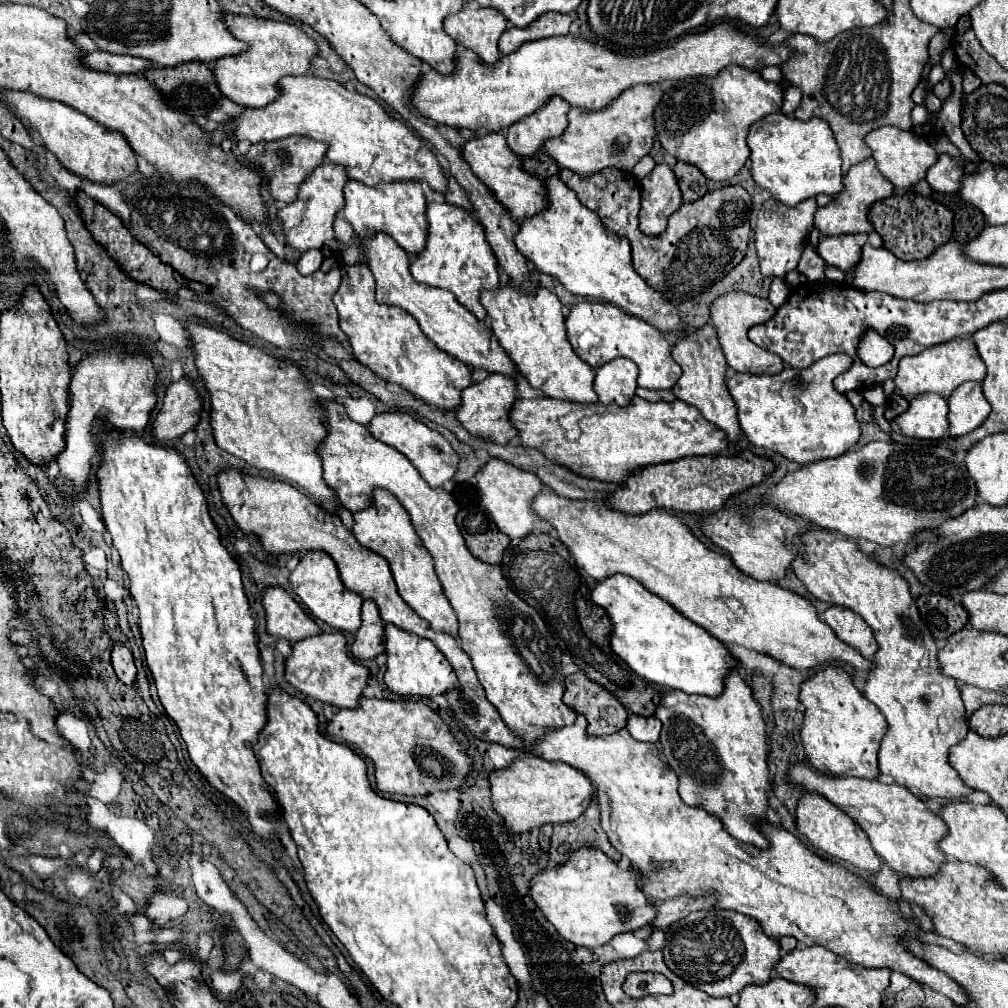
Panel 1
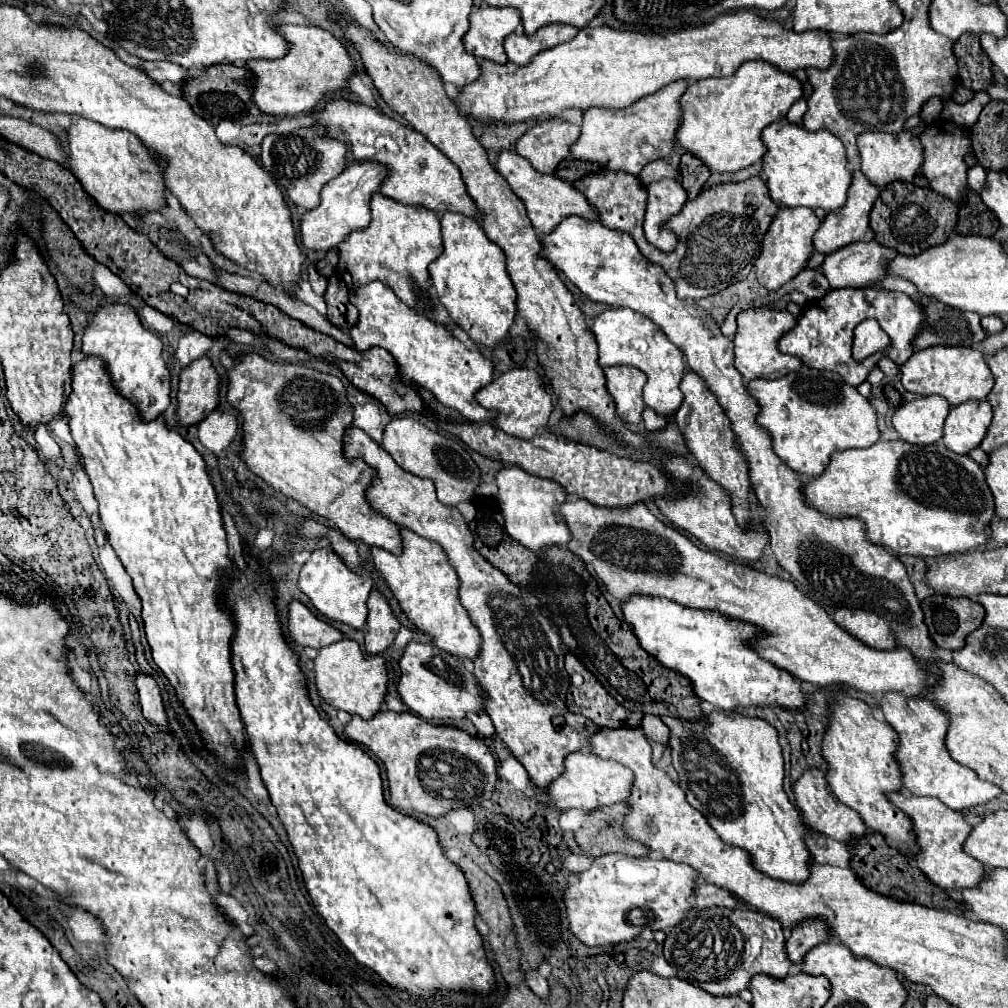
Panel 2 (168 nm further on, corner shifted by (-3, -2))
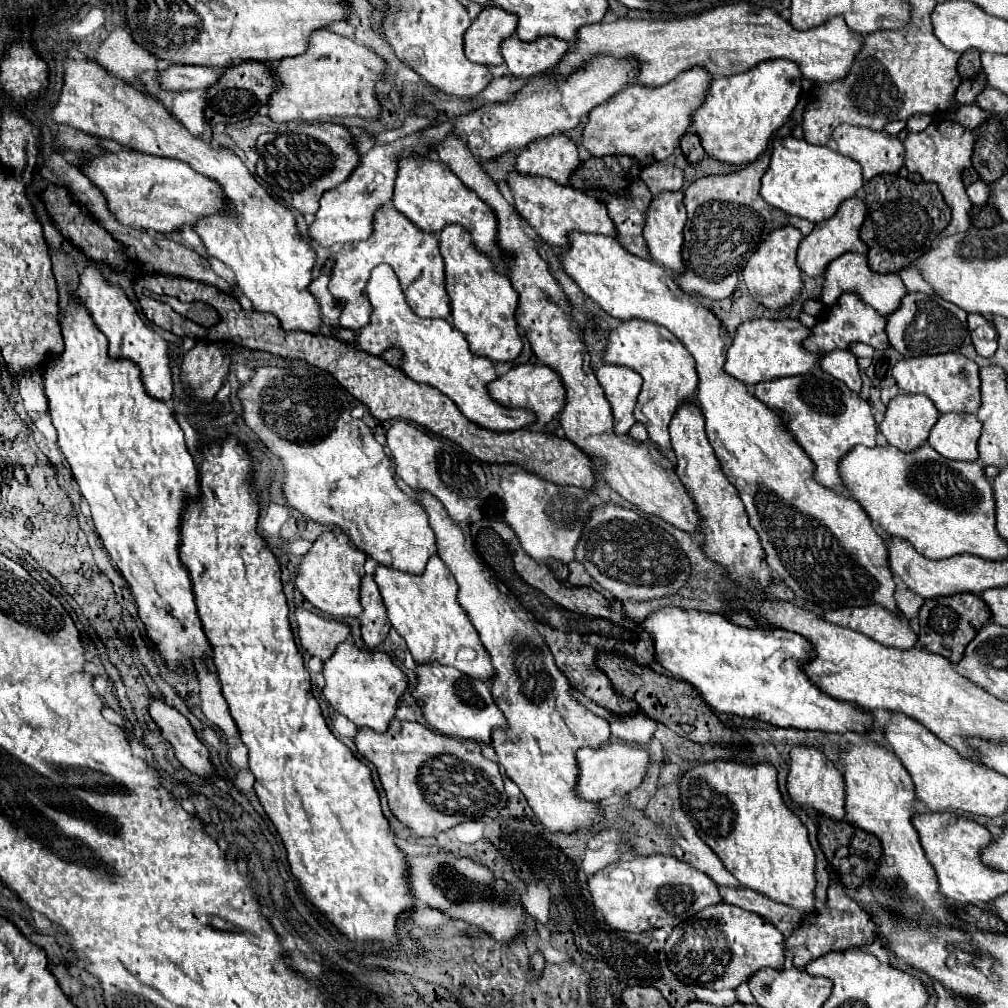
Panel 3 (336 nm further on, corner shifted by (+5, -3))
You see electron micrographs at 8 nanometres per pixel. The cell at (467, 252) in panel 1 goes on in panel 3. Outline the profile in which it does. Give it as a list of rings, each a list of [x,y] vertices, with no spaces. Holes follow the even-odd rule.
[[[447,225],[439,233],[439,249],[445,259],[445,277],[447,293],[451,299],[453,325],[465,333],[469,349],[475,355],[483,355],[493,363],[515,361],[523,349],[521,335],[517,331],[515,309],[519,305],[517,293],[511,287],[511,281],[497,273],[493,261],[481,255],[473,243],[467,229],[461,225]]]

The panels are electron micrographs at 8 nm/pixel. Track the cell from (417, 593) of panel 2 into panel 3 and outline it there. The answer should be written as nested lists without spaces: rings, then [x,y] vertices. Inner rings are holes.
[[[437,555],[431,557],[423,575],[411,575],[379,565],[375,571],[375,581],[383,595],[389,621],[405,639],[415,663],[427,665],[437,661],[481,681],[495,677],[491,657],[479,641],[473,623],[469,623],[465,609],[457,601],[457,583],[447,565]]]

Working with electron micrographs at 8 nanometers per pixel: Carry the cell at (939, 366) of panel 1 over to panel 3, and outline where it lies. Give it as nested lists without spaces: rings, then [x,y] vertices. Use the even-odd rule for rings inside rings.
[[[941,353],[927,357],[907,357],[893,367],[893,379],[899,389],[907,393],[923,393],[937,407],[939,415],[945,413],[977,413],[981,405],[979,395],[979,367],[959,353]]]

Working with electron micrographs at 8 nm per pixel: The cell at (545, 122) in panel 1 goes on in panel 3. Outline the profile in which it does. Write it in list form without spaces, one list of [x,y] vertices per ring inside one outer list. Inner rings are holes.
[[[551,135],[529,143],[517,155],[517,173],[553,179],[559,185],[567,185],[571,171],[579,167],[581,159],[575,143],[567,135]]]

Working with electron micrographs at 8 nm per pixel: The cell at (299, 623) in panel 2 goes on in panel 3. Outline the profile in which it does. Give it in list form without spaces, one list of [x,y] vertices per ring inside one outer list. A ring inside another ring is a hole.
[[[297,609],[295,619],[301,647],[321,661],[327,661],[335,653],[337,645],[351,635],[351,627],[347,623],[319,617],[305,609]]]

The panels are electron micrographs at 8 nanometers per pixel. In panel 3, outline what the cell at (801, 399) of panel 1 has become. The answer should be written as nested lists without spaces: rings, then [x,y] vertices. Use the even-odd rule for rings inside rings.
[[[819,365],[805,375],[781,377],[759,383],[755,385],[755,397],[771,409],[779,409],[781,413],[785,413],[789,431],[813,459],[815,479],[825,487],[843,487],[843,479],[839,475],[839,461],[855,445],[875,447],[877,427],[869,403],[863,401],[857,393],[849,391],[843,381],[825,373]]]

